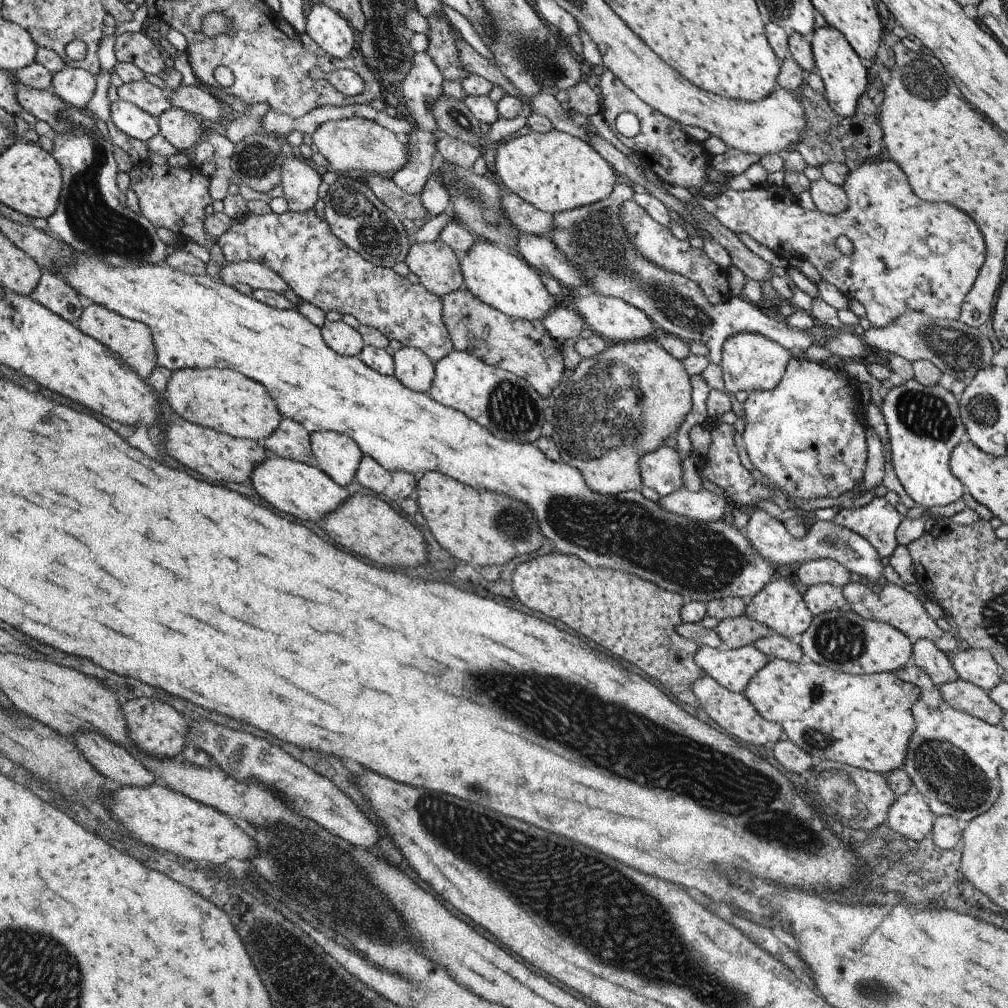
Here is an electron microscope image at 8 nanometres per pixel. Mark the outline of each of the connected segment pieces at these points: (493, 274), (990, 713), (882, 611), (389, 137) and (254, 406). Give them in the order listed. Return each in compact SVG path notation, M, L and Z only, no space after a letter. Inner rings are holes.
M476 242L471 249L460 255L460 268L464 279L464 288L477 296L482 302L506 314L506 316L525 321L542 321L556 308L556 299L540 281L540 273L532 268L518 253L507 250L496 243Z
M958 679L939 687L942 698L952 708L975 716L977 719L1000 725L1005 711L978 685Z
M852 582L843 586L843 595L847 600L848 608L868 620L888 623L905 634L912 642L920 639L930 639L945 653L956 650L958 639L952 631L944 631L938 627L936 621L928 615L924 605L916 595L908 592L904 587L893 583L884 584L879 588L870 588L862 582Z
M354 117L320 125L312 135L318 152L329 162L331 170L346 175L350 171L392 176L406 164L407 142L373 120Z
M208 367L205 369L185 368L173 371L162 396L182 420L226 433L231 437L266 440L281 424L281 412L278 412L274 400L266 394L264 386L248 380L240 372L232 369Z

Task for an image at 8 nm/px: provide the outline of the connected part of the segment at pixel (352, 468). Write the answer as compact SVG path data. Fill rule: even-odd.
M336 431L311 433L314 464L339 485L348 486L357 476L364 453L353 437Z

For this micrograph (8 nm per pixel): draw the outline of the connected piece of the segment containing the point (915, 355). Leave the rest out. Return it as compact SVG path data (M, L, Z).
M908 311L887 327L870 327L861 338L870 347L884 350L889 354L898 354L910 362L930 360L943 373L962 380L966 385L979 370L991 365L995 353L990 344L990 334L986 338L977 328L969 327L960 320L934 319L920 311Z

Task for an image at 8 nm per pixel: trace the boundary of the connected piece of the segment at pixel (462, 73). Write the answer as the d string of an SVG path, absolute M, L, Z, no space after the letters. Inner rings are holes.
M430 15L427 20L429 45L425 53L434 61L446 80L462 82L470 74L461 67L461 54L449 19L444 15Z

